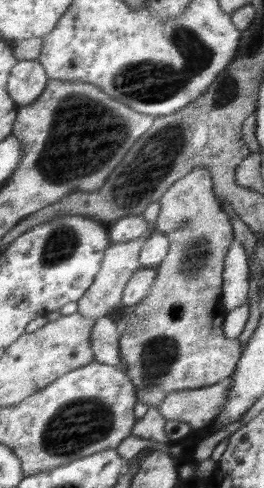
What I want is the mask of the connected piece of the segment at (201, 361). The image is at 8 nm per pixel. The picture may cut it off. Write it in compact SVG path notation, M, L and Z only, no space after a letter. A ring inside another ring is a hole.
M194 168L182 180L178 180L159 200L160 213L155 231L164 233L171 243L168 253L157 265L159 277L152 284L151 291L140 303L129 308L131 313L121 327L120 362L126 368L126 374L140 389L140 403L149 407L163 404L172 393L180 390L203 388L227 378L238 367L240 340L224 336L224 319L227 315L222 306L222 273L226 254L232 240L230 217L218 205L207 169Z

